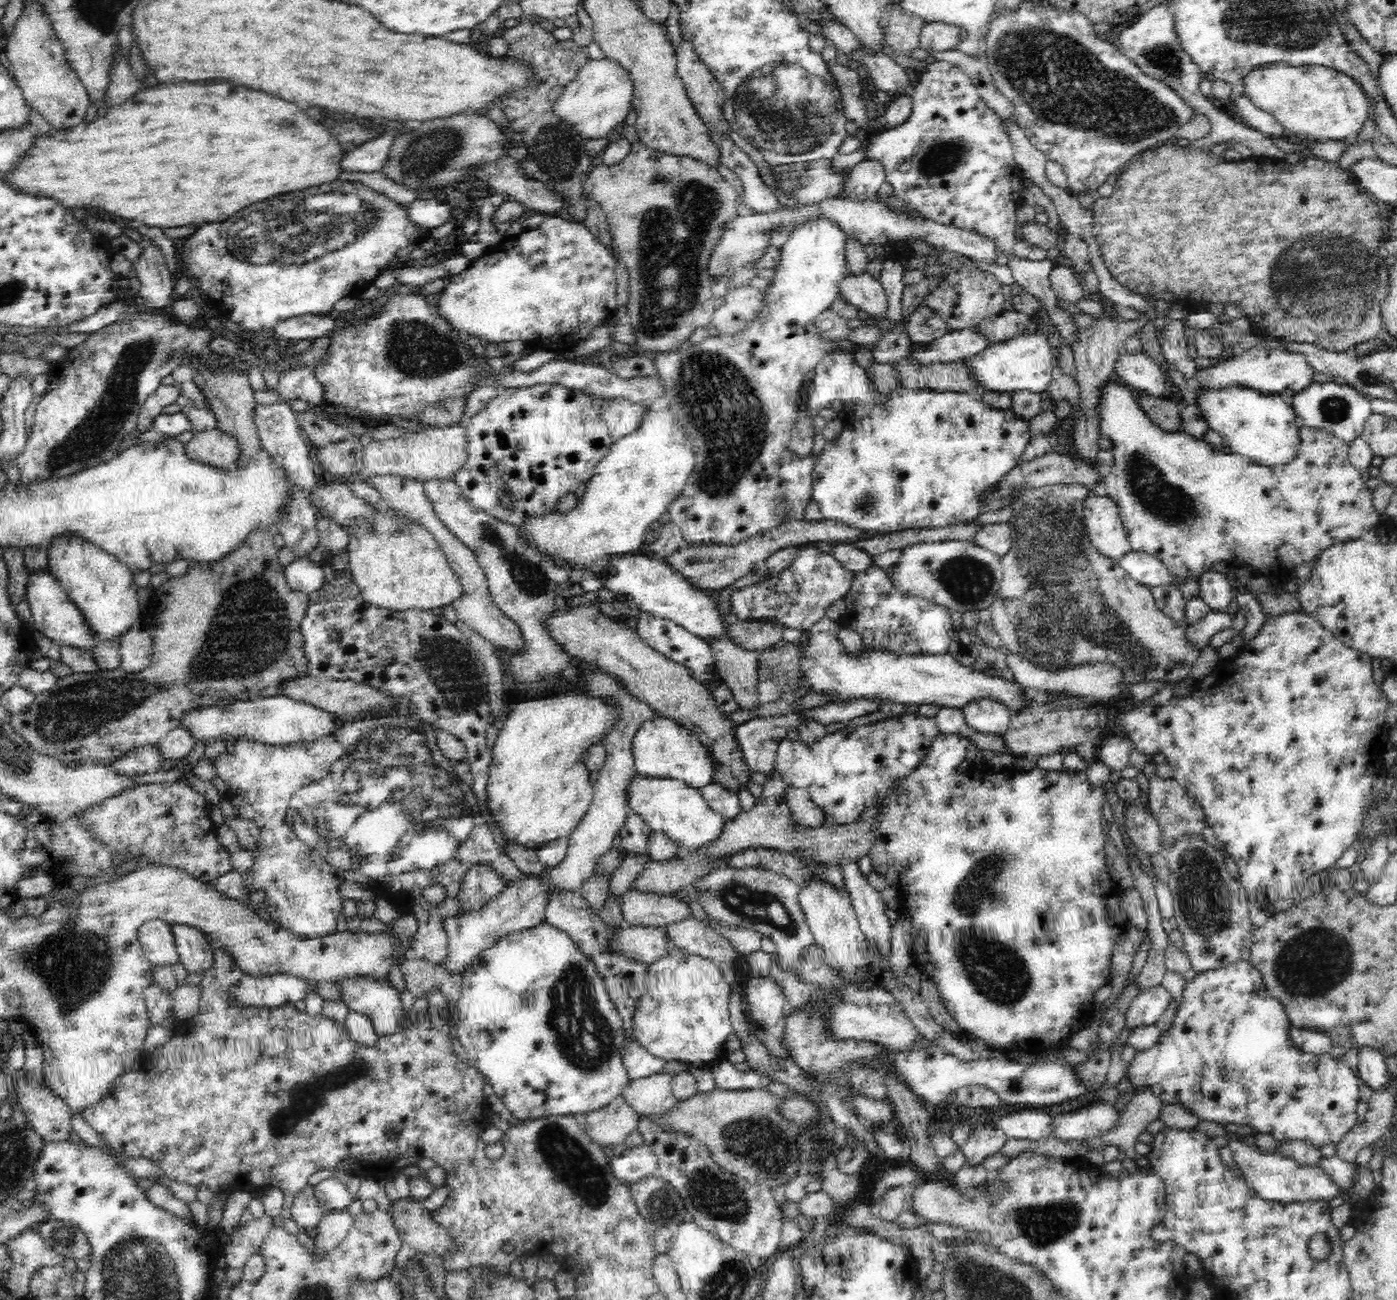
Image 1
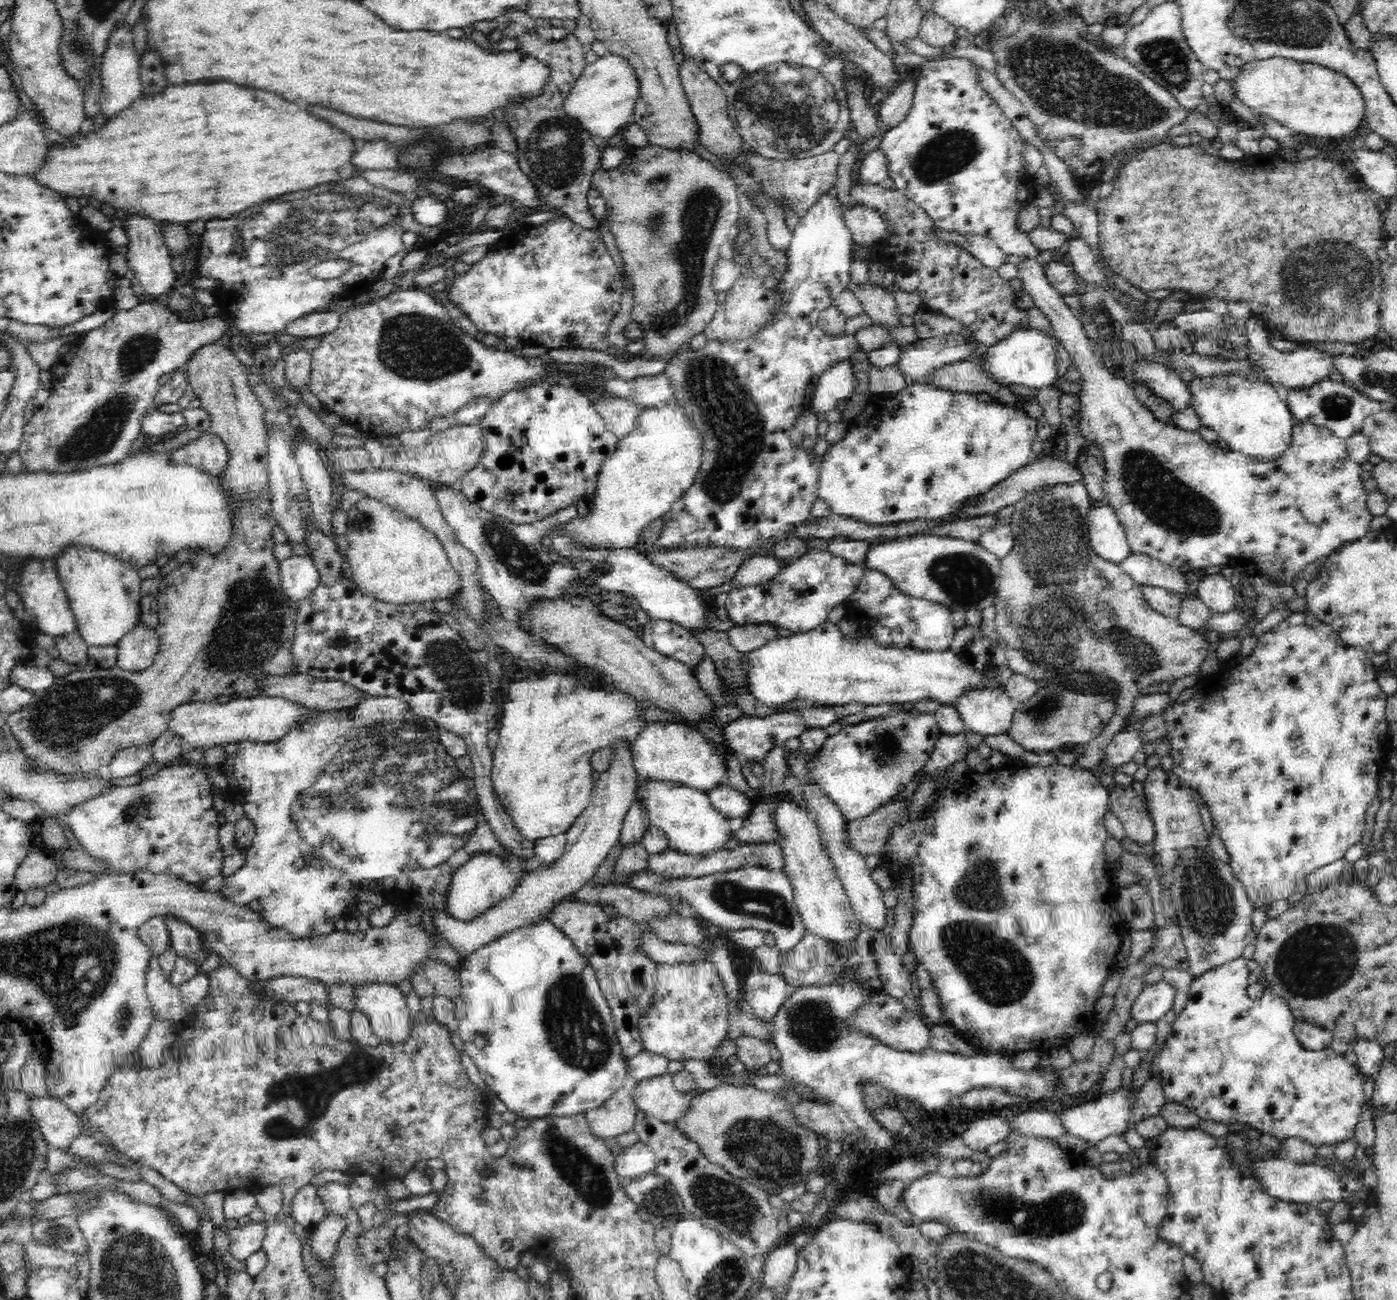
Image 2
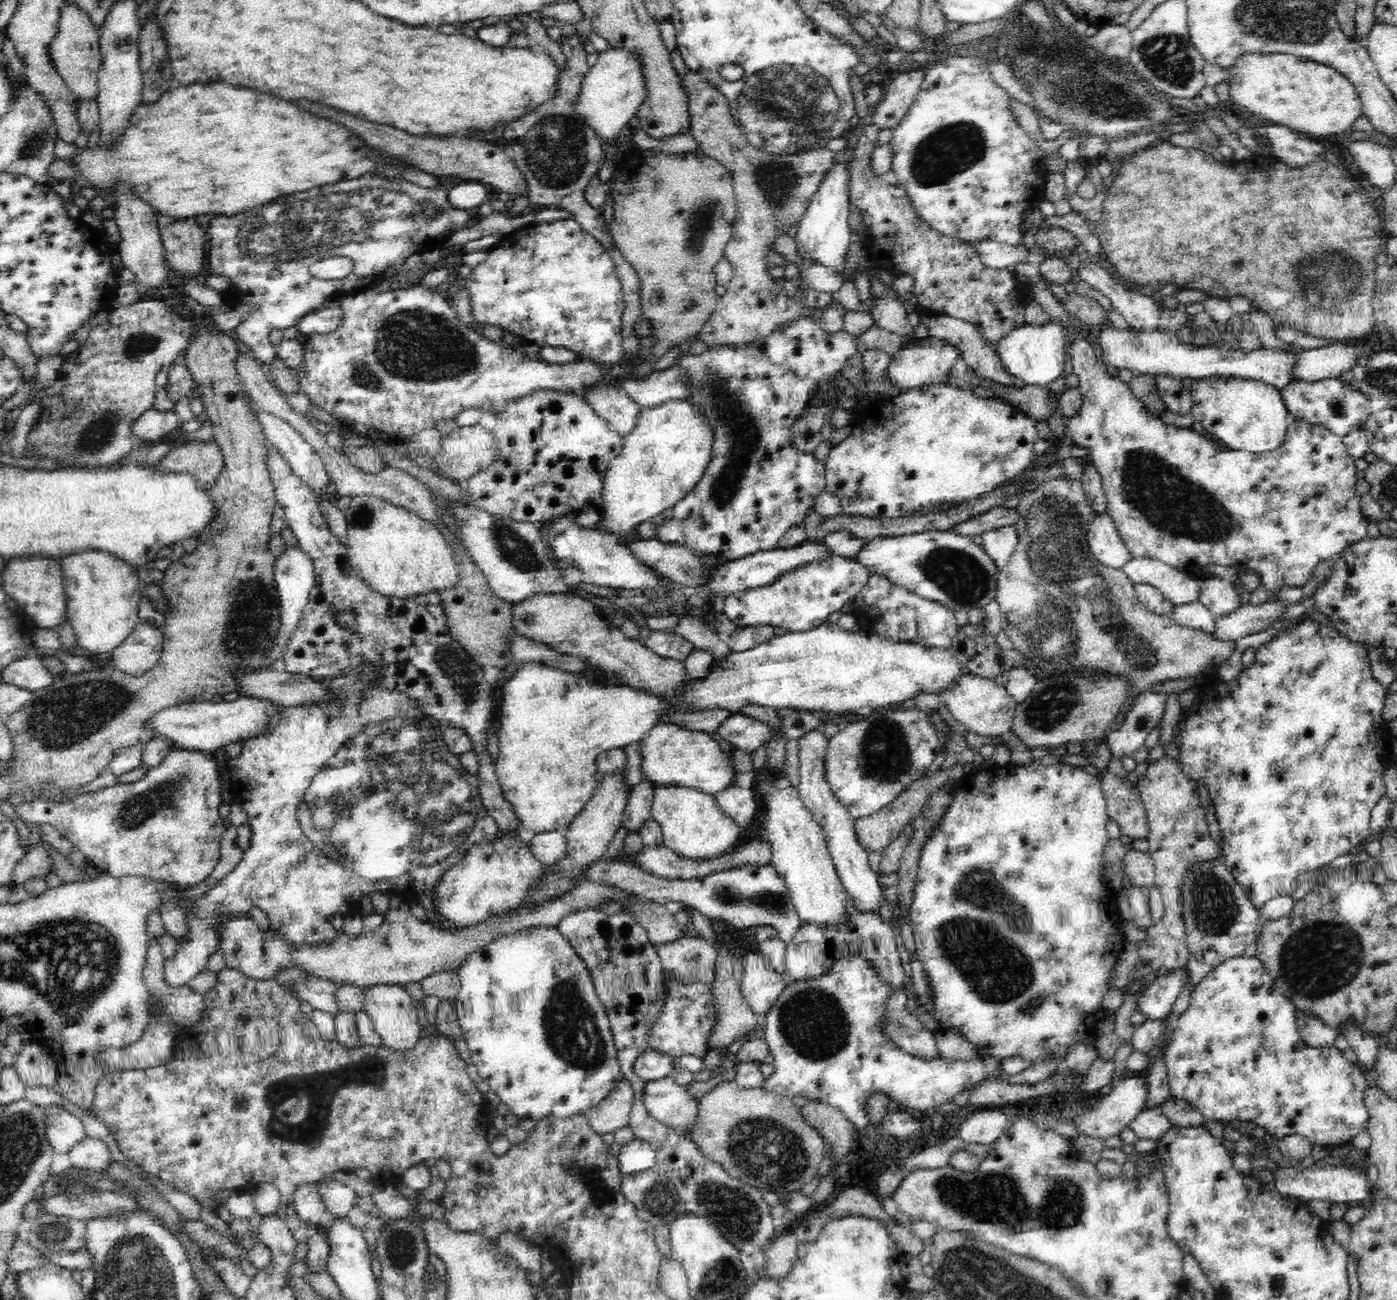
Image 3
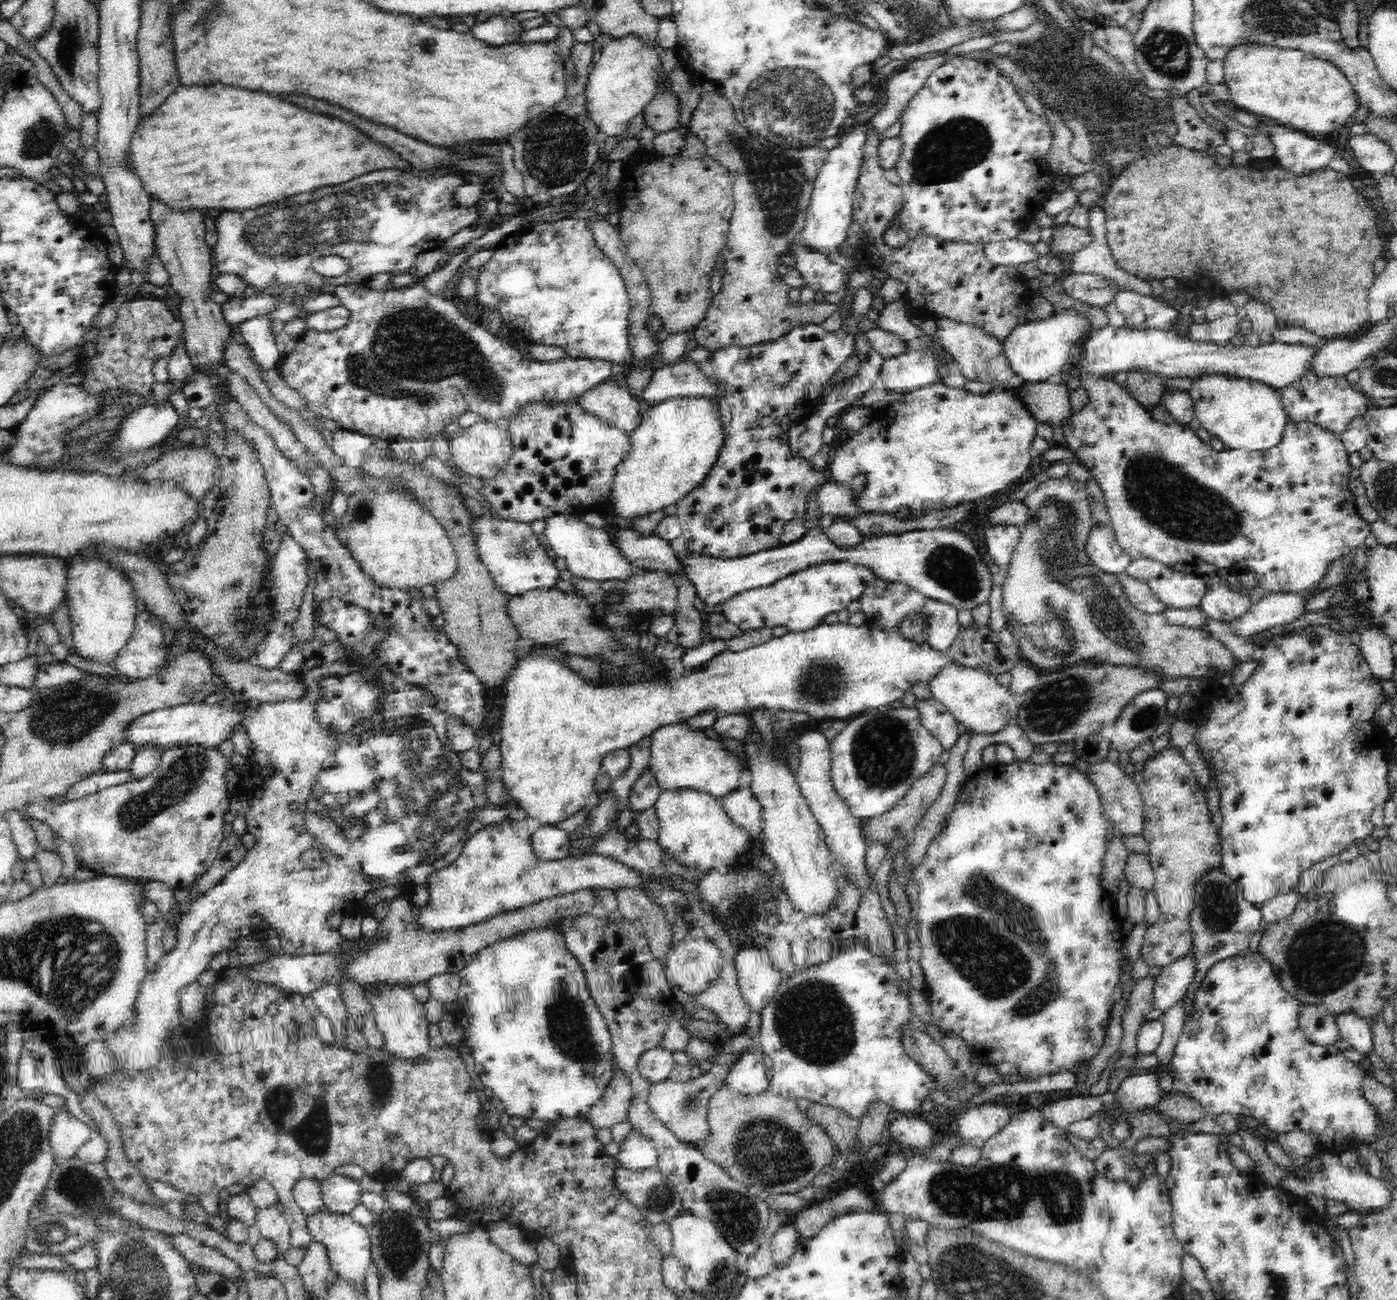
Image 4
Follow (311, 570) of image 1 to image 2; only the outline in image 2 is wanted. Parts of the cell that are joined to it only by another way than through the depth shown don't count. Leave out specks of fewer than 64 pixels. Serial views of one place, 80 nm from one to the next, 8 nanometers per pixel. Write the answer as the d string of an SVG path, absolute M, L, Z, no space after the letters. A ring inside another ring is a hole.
M293 554L279 561L279 574L285 595L298 608L321 583L320 571L309 556Z

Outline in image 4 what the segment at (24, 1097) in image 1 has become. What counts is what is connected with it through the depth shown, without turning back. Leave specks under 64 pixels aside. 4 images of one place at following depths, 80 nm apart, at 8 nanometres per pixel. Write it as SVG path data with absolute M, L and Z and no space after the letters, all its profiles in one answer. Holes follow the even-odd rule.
M56 1109L50 1126L50 1144L55 1158L74 1157L74 1152L92 1138L88 1125L74 1117L72 1113Z

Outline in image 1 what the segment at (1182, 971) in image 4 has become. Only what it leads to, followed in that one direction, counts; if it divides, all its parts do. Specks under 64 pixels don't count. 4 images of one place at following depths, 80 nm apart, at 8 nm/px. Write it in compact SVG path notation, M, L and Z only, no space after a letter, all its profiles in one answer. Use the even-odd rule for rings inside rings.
M1156 983L1156 988L1139 992L1126 1011L1126 1026L1133 1030L1154 1024L1172 1000L1170 992L1160 983Z

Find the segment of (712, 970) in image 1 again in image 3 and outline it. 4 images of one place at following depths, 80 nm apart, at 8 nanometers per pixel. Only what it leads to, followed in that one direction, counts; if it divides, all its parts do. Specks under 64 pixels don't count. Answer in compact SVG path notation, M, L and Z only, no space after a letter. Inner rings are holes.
M663 975L663 990L665 990L662 1010L651 1022L651 1027L647 1032L647 1046L660 1053L676 1060L679 1056L692 1054L703 1059L711 1050L708 1046L712 1025L717 1023L718 1017L714 1002L718 1002L713 996L713 982L702 981L682 981L680 977Z

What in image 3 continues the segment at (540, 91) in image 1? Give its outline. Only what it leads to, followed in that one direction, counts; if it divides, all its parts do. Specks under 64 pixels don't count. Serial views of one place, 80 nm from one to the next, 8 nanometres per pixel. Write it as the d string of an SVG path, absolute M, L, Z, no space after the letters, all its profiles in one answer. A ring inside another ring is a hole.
M574 34L566 40L560 40L560 45L567 58L567 67L561 71L558 69L558 82L556 82L556 96L542 102L540 108L534 112L528 112L524 118L508 124L504 128L504 138L508 140L514 162L517 162L518 170L524 175L528 186L528 198L530 202L547 207L560 206L573 214L573 218L582 225L596 240L599 240L604 249L609 252L615 265L615 272L620 278L625 300L625 312L621 318L622 345L625 352L640 354L643 347L640 338L635 334L634 324L640 322L639 307L639 282L635 270L624 261L619 252L614 237L610 234L610 227L606 225L602 213L596 210L585 199L585 188L588 181L597 174L599 166L605 160L605 151L602 151L600 137L582 120L578 113L574 112L571 104L578 95L579 86L586 76L588 65L586 58L588 52L578 43Z

